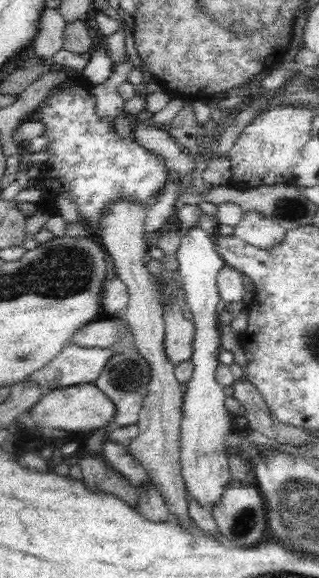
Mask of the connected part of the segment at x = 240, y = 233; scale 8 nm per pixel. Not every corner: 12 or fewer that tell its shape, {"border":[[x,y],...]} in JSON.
{"border":[[253,210],[233,226],[234,237],[259,249],[281,243],[286,232]]}

